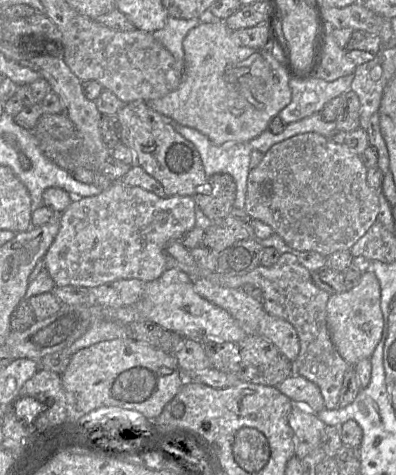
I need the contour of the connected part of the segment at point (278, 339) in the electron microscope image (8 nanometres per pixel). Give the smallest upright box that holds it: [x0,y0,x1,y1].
[257,313,299,361]

